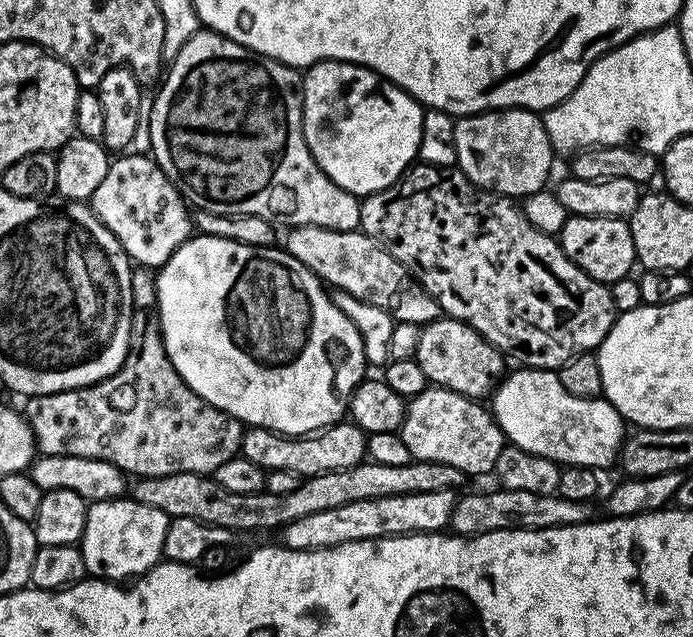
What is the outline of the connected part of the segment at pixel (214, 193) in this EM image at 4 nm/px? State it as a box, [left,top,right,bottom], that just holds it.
[146,30,361,232]

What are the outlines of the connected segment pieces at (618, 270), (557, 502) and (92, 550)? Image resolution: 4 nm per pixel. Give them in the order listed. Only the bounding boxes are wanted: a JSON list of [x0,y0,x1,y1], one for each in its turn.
[[558,215,636,285],[451,487,593,536],[78,498,169,582]]

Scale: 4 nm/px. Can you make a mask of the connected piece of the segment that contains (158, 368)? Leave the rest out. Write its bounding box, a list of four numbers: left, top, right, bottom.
[22,267,246,478]

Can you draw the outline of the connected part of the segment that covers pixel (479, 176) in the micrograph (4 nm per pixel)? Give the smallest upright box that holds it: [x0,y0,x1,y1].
[454,108,554,198]

